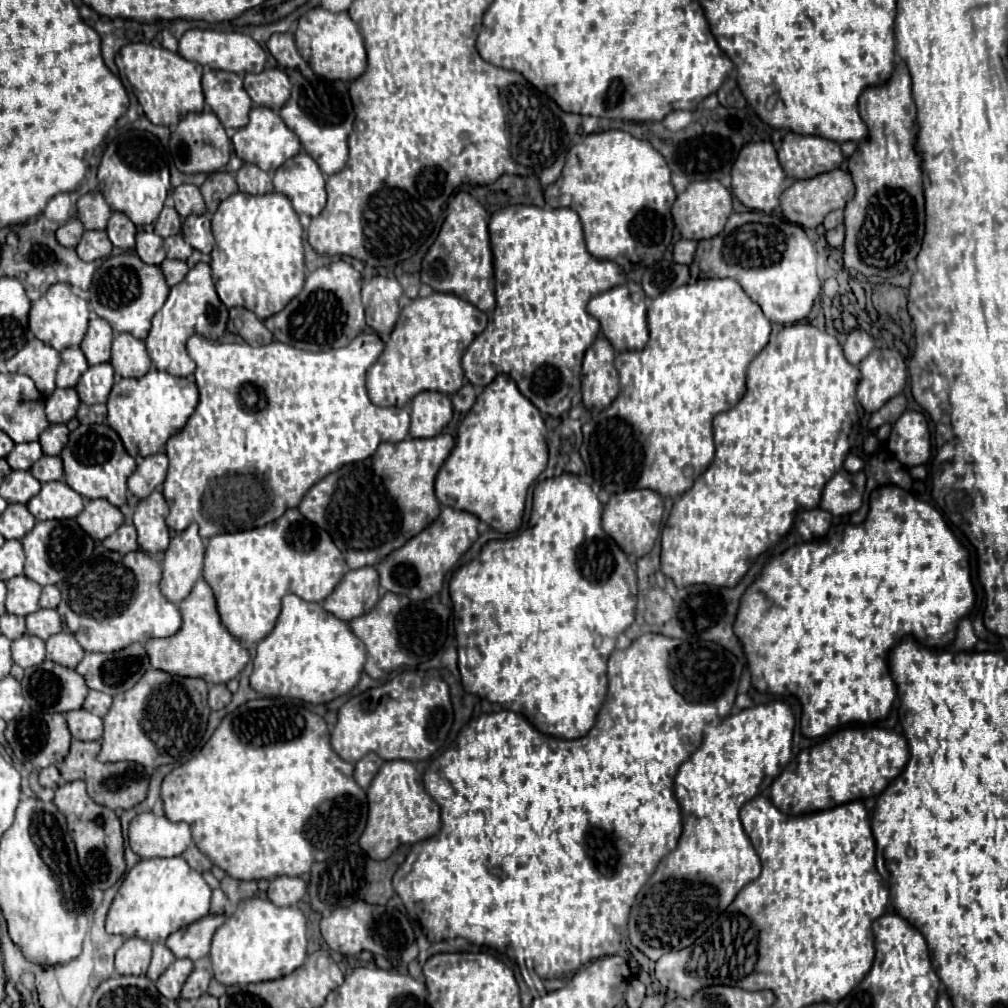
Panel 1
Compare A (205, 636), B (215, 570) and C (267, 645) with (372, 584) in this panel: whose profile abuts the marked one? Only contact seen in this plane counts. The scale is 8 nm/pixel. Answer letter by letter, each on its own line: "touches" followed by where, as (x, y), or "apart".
A: apart
B: touches (335, 587)
C: touches (333, 613)

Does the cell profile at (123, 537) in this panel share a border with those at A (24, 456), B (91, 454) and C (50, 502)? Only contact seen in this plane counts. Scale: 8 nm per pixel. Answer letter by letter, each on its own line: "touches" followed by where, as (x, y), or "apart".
A: apart
B: apart
C: apart

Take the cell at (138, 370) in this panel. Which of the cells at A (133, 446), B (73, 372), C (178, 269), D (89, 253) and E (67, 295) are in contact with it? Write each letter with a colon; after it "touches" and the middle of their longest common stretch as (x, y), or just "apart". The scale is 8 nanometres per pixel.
A: touches (135, 377)
B: apart
C: apart
D: apart
E: apart

